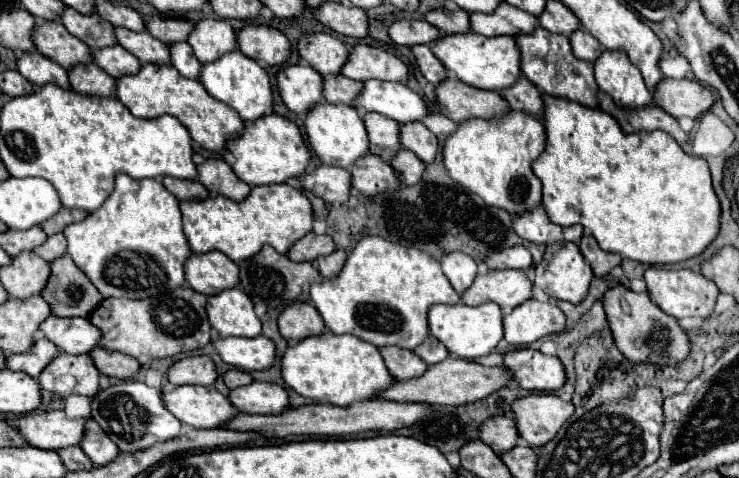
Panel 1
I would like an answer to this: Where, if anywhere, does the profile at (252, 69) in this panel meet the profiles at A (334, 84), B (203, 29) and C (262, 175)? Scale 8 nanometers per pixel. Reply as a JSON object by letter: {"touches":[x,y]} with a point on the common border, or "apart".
{"A":"apart","B":{"touches":[220,56]},"C":{"touches":[257,118]}}

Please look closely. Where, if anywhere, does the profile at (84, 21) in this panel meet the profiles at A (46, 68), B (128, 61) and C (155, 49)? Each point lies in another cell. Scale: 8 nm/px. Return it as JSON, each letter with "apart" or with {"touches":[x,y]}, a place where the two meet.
{"A":"apart","B":{"touches":[103,46]},"C":{"touches":[114,35]}}

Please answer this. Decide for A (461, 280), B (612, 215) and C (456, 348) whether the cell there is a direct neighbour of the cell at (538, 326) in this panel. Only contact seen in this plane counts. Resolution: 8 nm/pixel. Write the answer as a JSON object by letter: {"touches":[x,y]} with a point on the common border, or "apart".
{"A":"apart","B":"apart","C":{"touches":[502,325]}}

